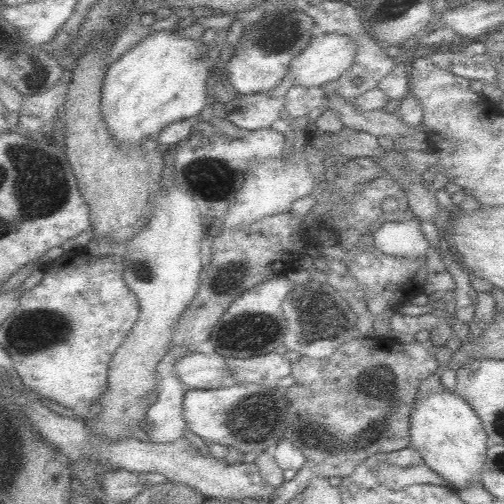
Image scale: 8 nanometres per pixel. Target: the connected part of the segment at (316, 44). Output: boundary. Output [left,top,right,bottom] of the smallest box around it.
[288,34,356,88]

